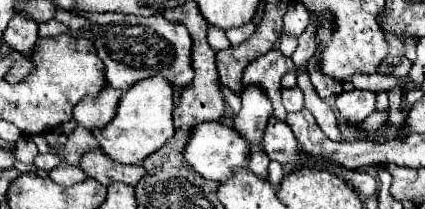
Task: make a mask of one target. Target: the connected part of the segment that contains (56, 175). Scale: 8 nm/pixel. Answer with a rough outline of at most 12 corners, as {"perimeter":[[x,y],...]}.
{"perimeter":[[65,163],[51,169],[49,177],[55,183],[69,187],[85,181],[81,167]]}

